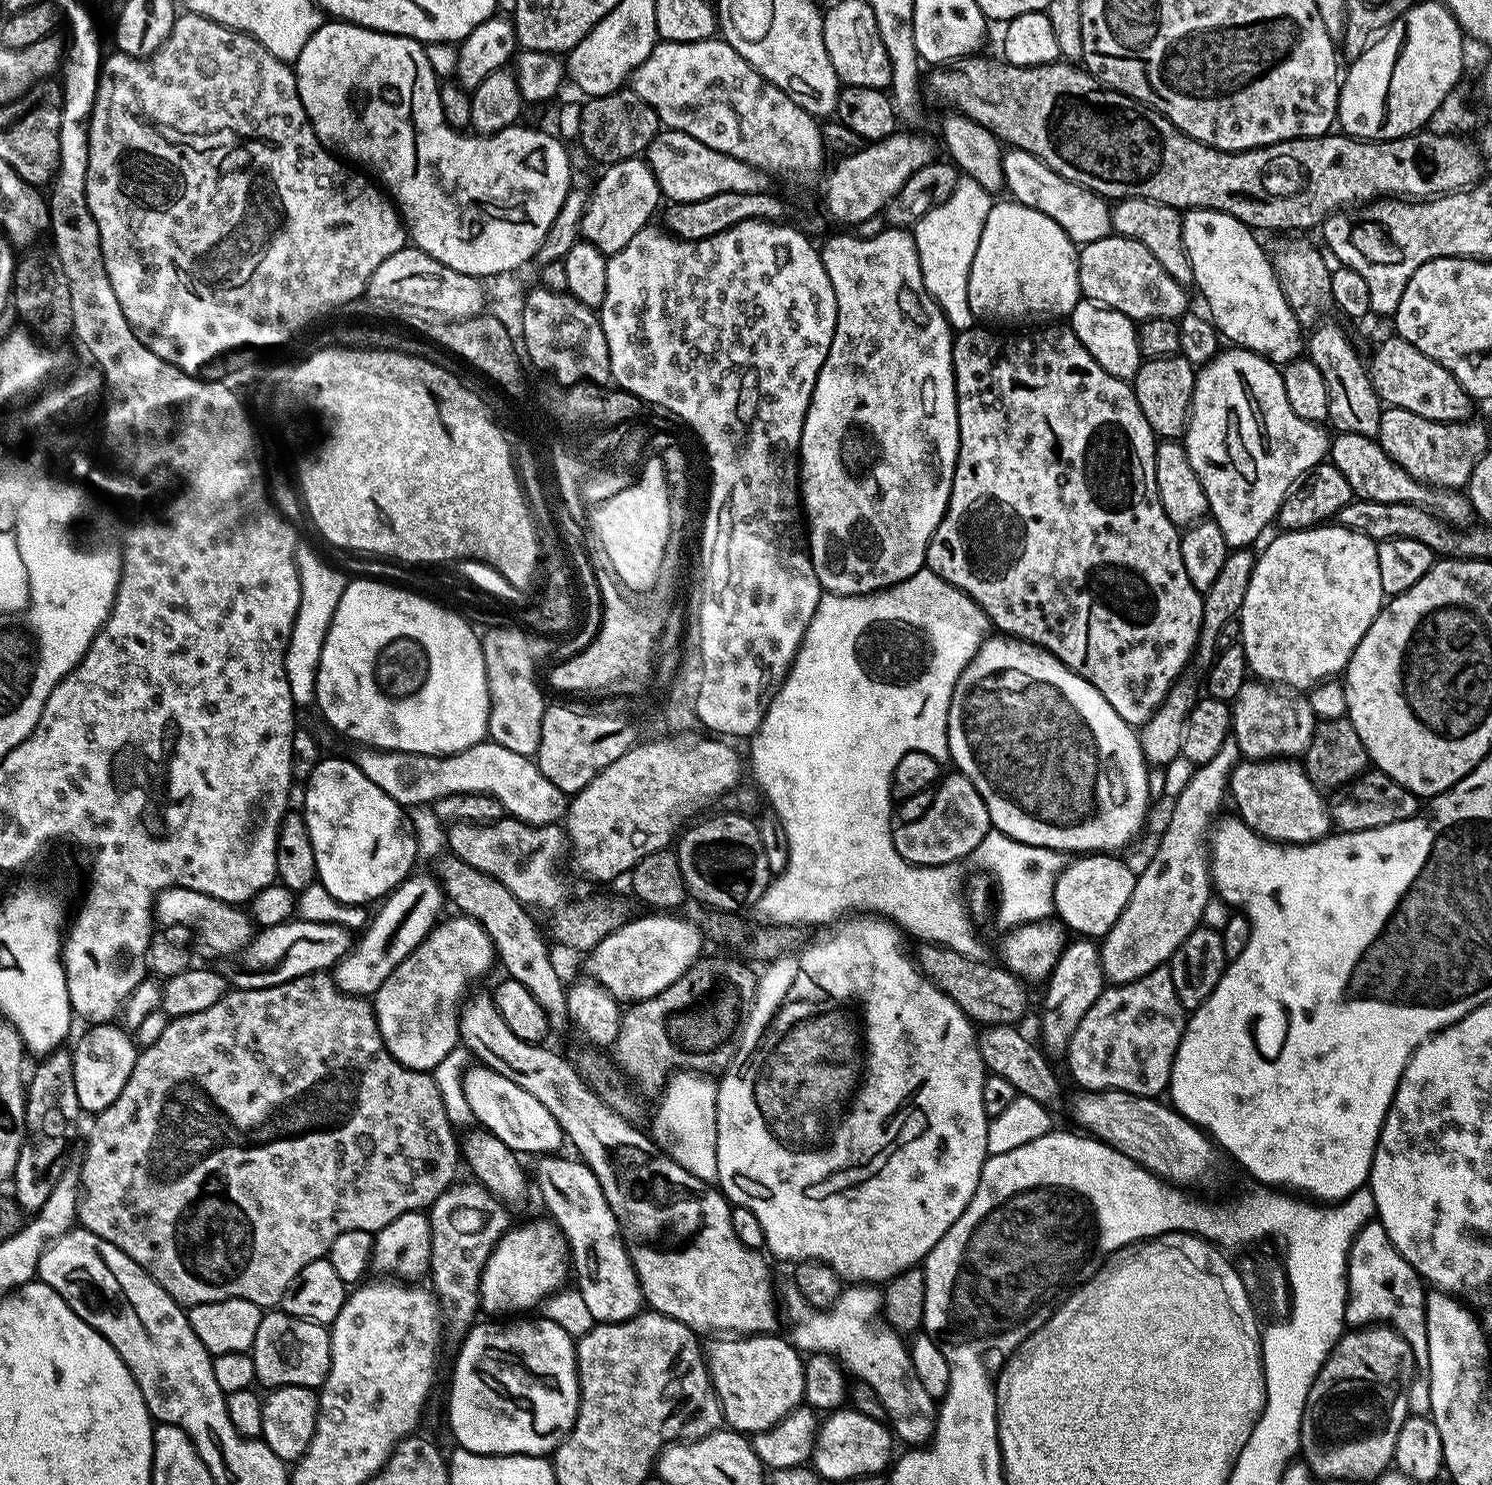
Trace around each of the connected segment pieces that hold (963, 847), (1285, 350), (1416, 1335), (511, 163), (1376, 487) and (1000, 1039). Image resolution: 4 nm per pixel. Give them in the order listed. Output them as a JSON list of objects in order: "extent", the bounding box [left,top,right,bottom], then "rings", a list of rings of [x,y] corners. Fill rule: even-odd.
[{"extent":[892,772,991,867],"rings":[[[950,772],[933,791],[932,804],[922,818],[897,825],[892,837],[895,849],[906,862],[920,867],[936,867],[967,859],[991,830],[989,810],[978,790],[974,789],[974,784],[965,775]]]},{"extent":[1182,208,1306,366],"rings":[[[1209,208],[1187,209],[1182,219],[1182,238],[1192,267],[1192,284],[1204,295],[1204,300],[1208,303],[1206,312],[1216,325],[1216,331],[1225,341],[1257,352],[1277,366],[1297,359],[1305,351],[1306,336],[1298,318],[1294,318],[1294,310],[1290,310],[1290,302],[1286,302],[1286,294],[1282,294],[1282,286],[1278,286],[1269,253],[1266,248],[1264,252],[1263,246],[1256,241],[1257,233],[1238,218]]]},{"extent":[1344,1222,1431,1416],"rings":[[[1378,1222],[1362,1226],[1348,1251],[1348,1297],[1344,1311],[1345,1325],[1362,1328],[1369,1324],[1383,1324],[1393,1328],[1411,1346],[1416,1363],[1416,1375],[1408,1387],[1408,1411],[1413,1416],[1431,1413],[1430,1382],[1428,1381],[1428,1339],[1426,1338],[1426,1284],[1402,1258],[1390,1242],[1390,1234]]]},{"extent":[294,19,574,278],"rings":[[[333,19],[331,22],[321,23],[320,29],[312,35],[310,42],[306,42],[306,46],[302,48],[302,54],[298,54],[298,58],[294,62],[294,71],[298,94],[302,98],[302,106],[306,110],[308,121],[312,123],[316,137],[324,143],[325,148],[335,149],[341,157],[347,158],[349,161],[357,160],[358,163],[365,164],[369,168],[367,171],[383,185],[387,195],[394,198],[394,203],[404,221],[404,227],[411,243],[413,240],[420,247],[417,249],[423,255],[437,259],[438,262],[444,263],[452,270],[479,278],[491,278],[504,271],[514,270],[535,257],[554,218],[558,218],[562,204],[566,202],[566,194],[574,186],[572,160],[568,157],[567,150],[564,149],[566,144],[563,139],[557,138],[552,132],[553,137],[548,132],[539,132],[536,128],[520,128],[521,126],[513,126],[501,132],[495,132],[493,136],[469,134],[459,128],[450,127],[442,114],[440,84],[428,61],[425,45],[419,40],[413,40],[410,36],[376,32],[372,28],[363,28],[361,24],[349,24],[343,20]]]},{"extent":[1330,432,1473,526],"rings":[[[1336,432],[1330,440],[1330,462],[1338,466],[1342,478],[1350,482],[1350,490],[1355,499],[1370,502],[1406,502],[1422,506],[1453,526],[1467,525],[1471,521],[1468,519],[1473,519],[1472,503],[1463,491],[1434,488],[1430,484],[1420,483],[1410,474],[1406,474],[1406,470],[1402,470],[1402,466],[1398,466],[1398,462],[1394,462],[1394,458],[1386,454],[1386,450],[1382,450],[1379,439],[1366,434]]]},{"extent":[979,1024,1060,1110],"rings":[[[994,1024],[985,1027],[979,1033],[980,1053],[984,1059],[985,1069],[993,1076],[1006,1078],[1021,1096],[1029,1096],[1042,1107],[1056,1110],[1060,1104],[1060,1080],[1047,1060],[1045,1049],[1035,1039],[1027,1040],[1020,1033],[1019,1027],[1011,1024]],[[1045,1056],[1045,1057],[1044,1057]]]}]

